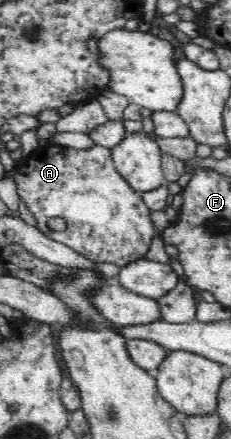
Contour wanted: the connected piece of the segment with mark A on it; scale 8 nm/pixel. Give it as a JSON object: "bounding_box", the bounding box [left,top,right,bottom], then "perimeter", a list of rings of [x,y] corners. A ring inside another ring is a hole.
{"bounding_box":[17,144,154,267],"perimeter":[[[95,144],[97,148],[91,150],[73,150],[63,146],[49,146],[39,148],[27,164],[23,162],[23,174],[19,174],[17,186],[21,200],[33,212],[37,227],[49,238],[61,242],[86,256],[93,262],[111,262],[121,267],[129,261],[145,259],[145,253],[151,246],[150,236],[154,233],[154,224],[151,220],[150,208],[145,204],[141,194],[136,193],[131,185],[121,176],[111,161],[110,149]],[[50,218],[63,218],[67,229],[55,232],[49,228]]]}

